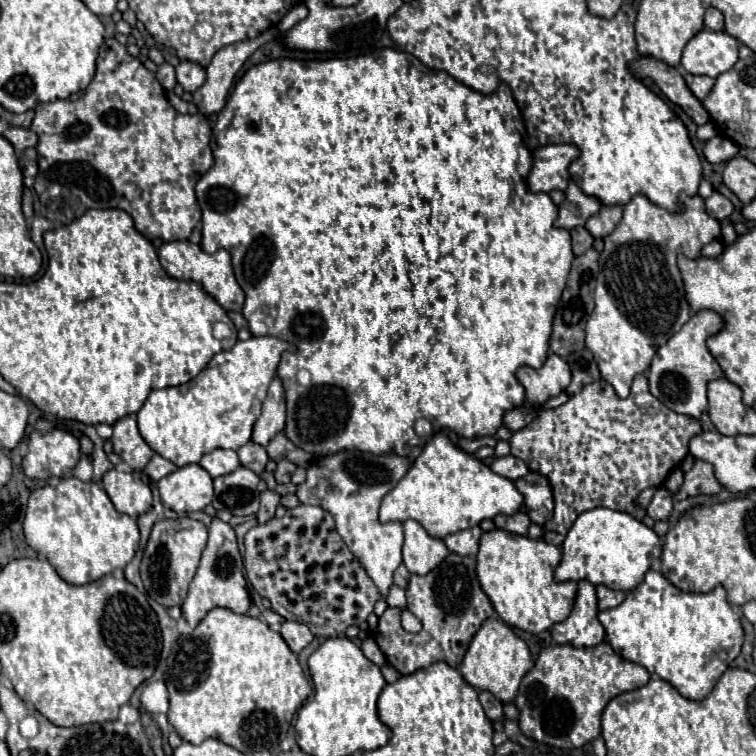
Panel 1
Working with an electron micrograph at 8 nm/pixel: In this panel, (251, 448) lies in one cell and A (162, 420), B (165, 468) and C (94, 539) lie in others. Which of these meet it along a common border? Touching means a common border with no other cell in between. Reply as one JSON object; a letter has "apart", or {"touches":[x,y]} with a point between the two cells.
{"A":{"touches":[244,444]},"B":"apart","C":"apart"}

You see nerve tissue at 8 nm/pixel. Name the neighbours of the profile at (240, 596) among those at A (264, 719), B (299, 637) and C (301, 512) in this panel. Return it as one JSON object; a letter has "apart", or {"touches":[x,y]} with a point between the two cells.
{"A":{"touches":[217,607]},"B":"apart","C":{"touches":[244,572]}}

